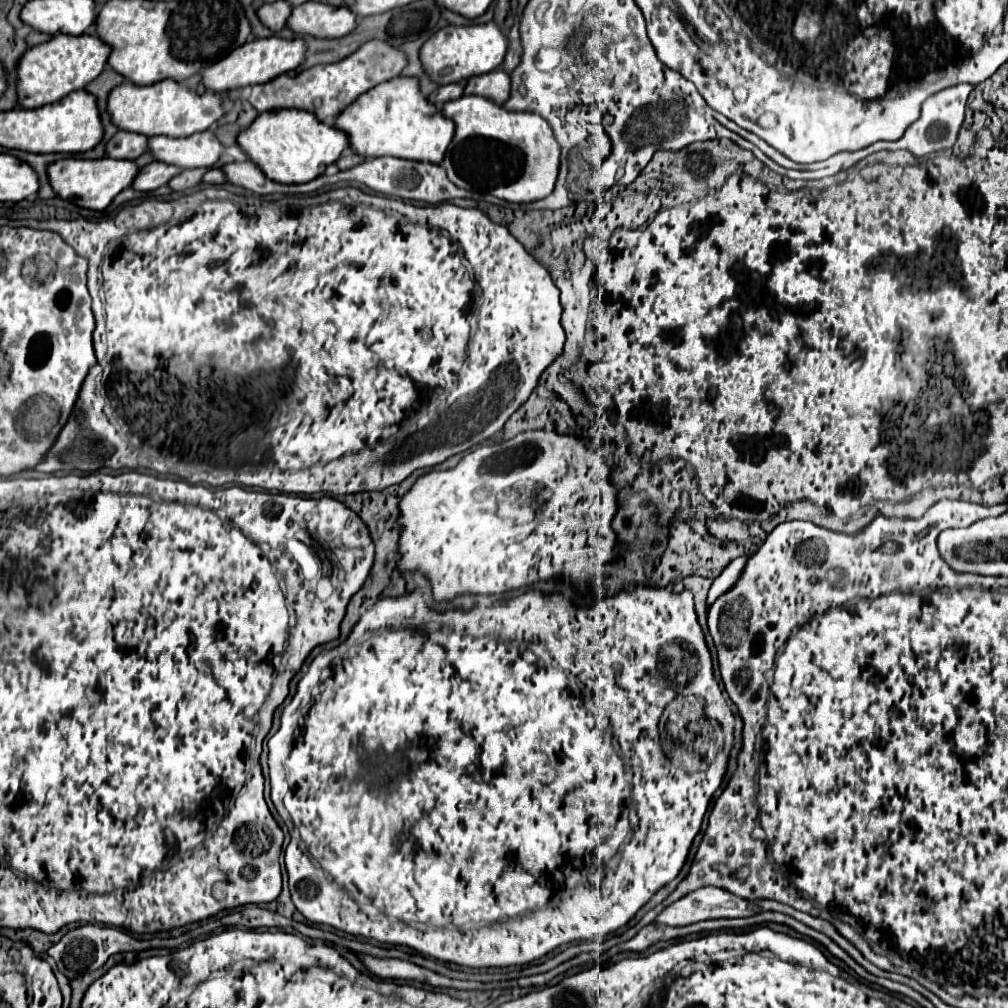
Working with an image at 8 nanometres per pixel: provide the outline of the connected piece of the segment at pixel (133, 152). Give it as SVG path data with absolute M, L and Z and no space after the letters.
M119 130L111 140L105 142L105 156L109 158L135 160L143 152L147 152L147 136L141 134Z

